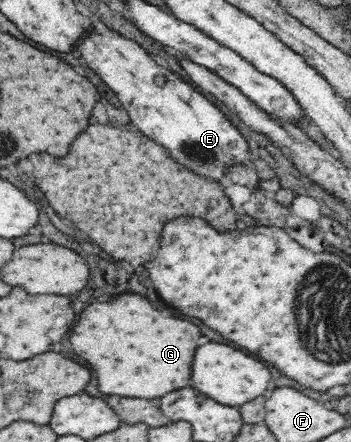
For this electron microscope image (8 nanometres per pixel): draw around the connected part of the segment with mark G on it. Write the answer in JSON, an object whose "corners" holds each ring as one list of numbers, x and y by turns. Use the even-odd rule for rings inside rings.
{"corners":[[120,294,110,302,94,302,86,306,78,322,70,332,70,344,78,356,82,356,96,372,98,388,104,394,156,398,170,390,190,386,192,358,196,352,196,340,200,338,198,326,180,318,164,318,152,304,140,294]]}

